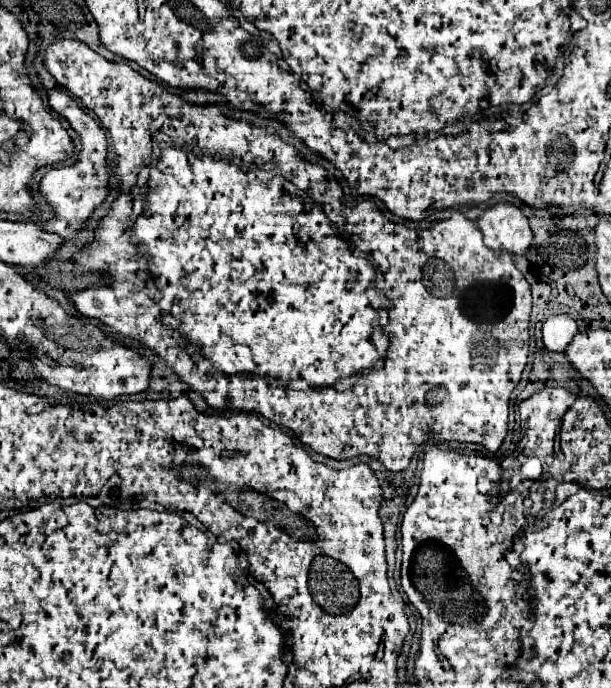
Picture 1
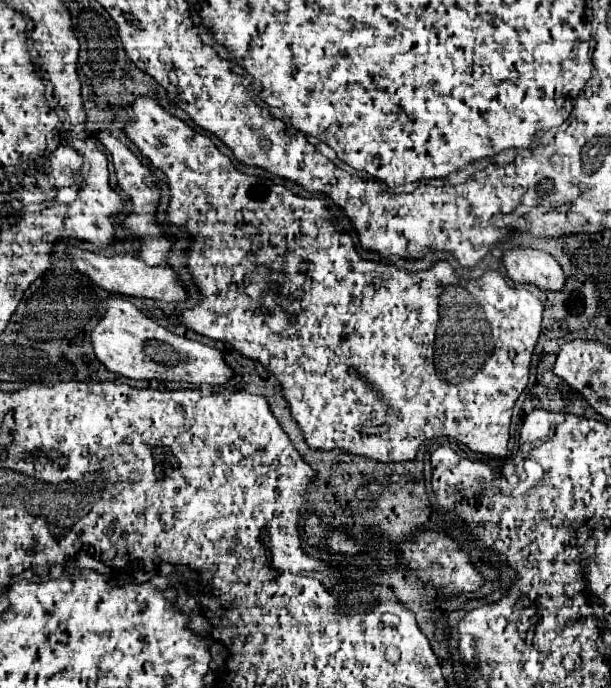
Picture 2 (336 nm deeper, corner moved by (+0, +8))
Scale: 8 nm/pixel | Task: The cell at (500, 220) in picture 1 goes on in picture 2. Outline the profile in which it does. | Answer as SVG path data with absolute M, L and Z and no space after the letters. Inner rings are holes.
M512 249L506 251L504 267L514 283L536 285L542 291L562 291L566 275L558 267L556 259L544 251L536 249Z

